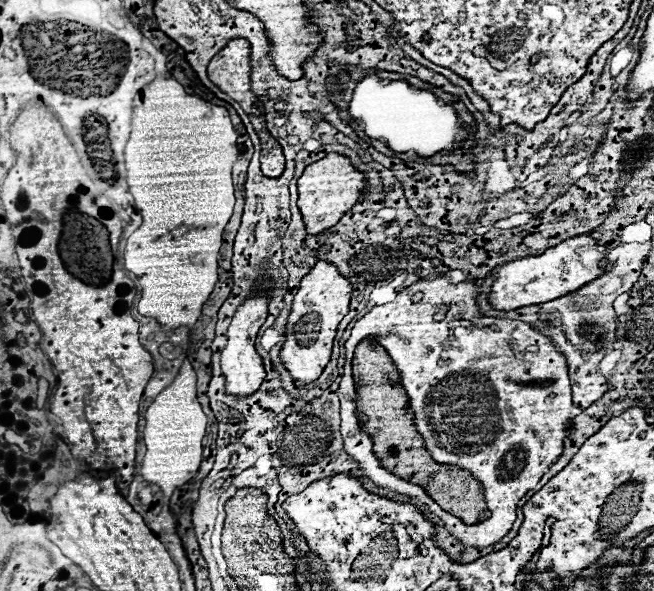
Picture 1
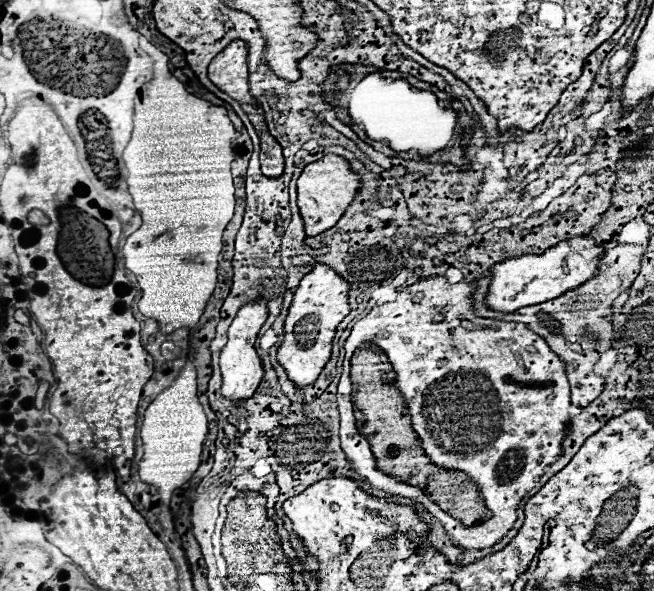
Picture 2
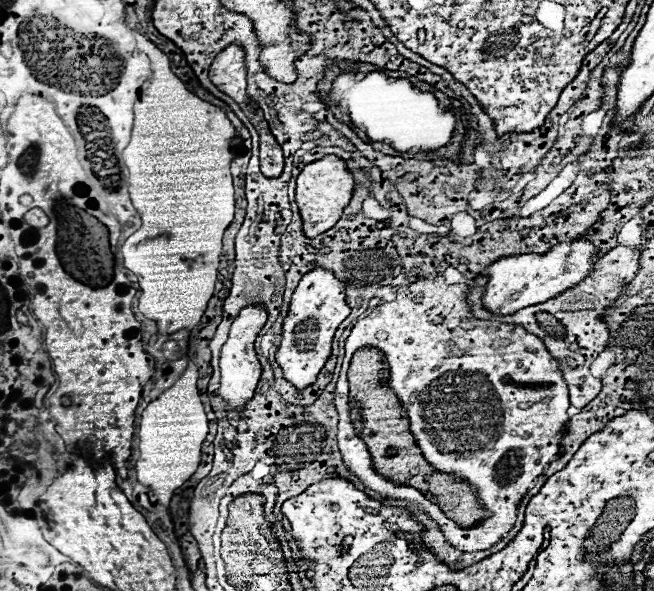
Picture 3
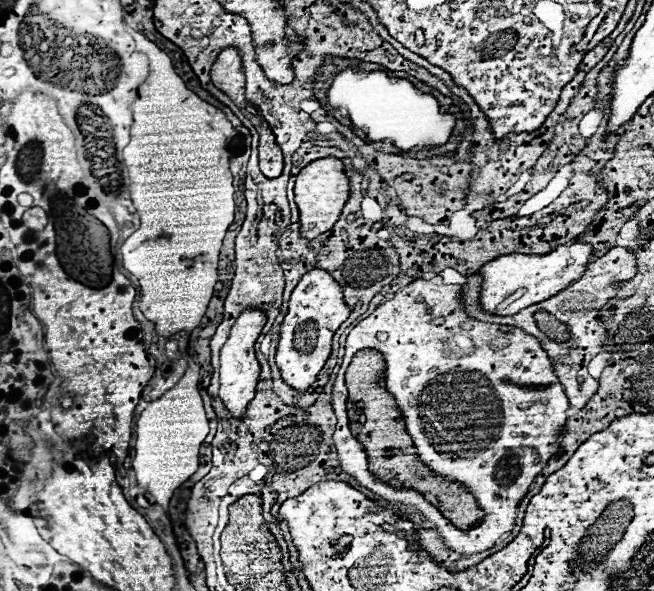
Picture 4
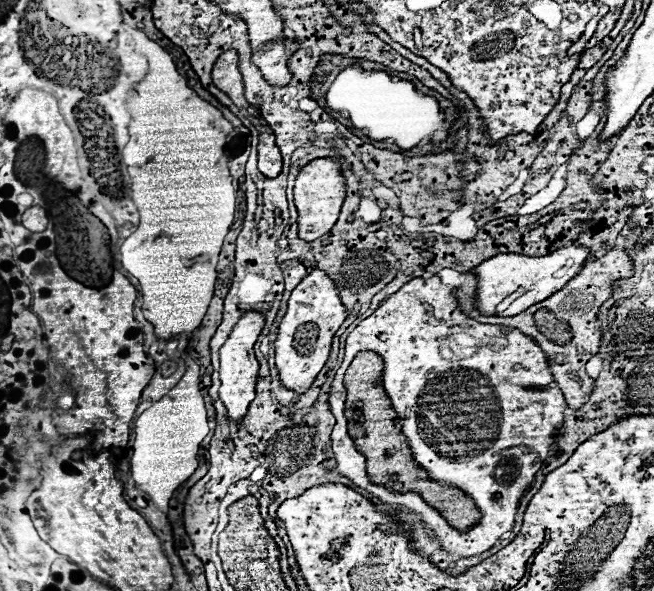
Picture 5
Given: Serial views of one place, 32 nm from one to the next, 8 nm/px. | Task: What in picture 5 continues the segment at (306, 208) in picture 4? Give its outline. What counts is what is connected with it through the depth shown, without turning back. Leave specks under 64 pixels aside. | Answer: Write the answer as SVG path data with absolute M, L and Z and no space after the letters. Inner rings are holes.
M316 158L308 162L296 176L296 186L294 186L294 204L298 208L298 238L312 242L328 234L338 220L344 196L346 196L346 184L344 178L340 176L340 166L336 162L326 158Z

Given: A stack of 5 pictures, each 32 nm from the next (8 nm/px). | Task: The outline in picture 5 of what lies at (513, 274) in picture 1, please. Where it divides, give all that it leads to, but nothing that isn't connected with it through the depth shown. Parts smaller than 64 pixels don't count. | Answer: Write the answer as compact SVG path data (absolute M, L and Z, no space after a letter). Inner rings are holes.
M578 244L572 246L564 246L558 248L556 252L548 254L548 256L522 256L522 254L496 254L488 260L484 260L480 266L476 266L472 270L472 274L476 274L478 278L478 286L476 286L476 298L474 298L474 306L480 308L482 314L496 314L496 316L512 316L512 314L520 314L520 310L526 310L542 300L546 300L548 296L552 296L554 292L562 290L566 286L566 282L570 278L574 278L586 258L588 258L590 250ZM516 290L524 290L522 296L518 296L506 310L496 312L496 306L508 298L512 292Z

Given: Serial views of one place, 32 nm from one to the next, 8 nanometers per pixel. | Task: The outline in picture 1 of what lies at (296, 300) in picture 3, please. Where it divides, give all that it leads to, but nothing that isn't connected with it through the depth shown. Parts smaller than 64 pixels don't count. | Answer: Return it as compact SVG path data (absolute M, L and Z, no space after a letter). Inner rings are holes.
M316 262L316 266L302 278L298 292L294 294L292 310L286 324L286 340L280 350L280 360L294 380L310 384L330 362L336 328L348 314L350 292L350 282L328 262Z

